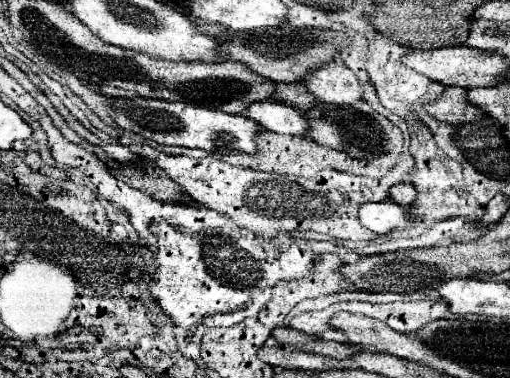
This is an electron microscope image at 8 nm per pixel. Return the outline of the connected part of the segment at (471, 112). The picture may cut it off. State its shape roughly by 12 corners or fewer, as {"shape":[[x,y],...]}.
{"shape":[[446,87],[436,103],[424,109],[452,125],[486,117],[466,99],[466,89]]}

